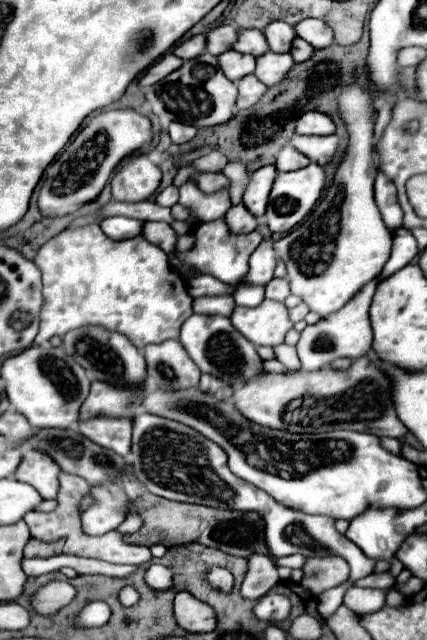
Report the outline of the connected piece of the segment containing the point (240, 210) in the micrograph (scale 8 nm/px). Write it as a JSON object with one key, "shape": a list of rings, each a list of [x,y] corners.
{"shape":[[[236,204],[226,212],[226,224],[232,234],[248,234],[256,228],[258,220],[244,208],[244,204]]]}

